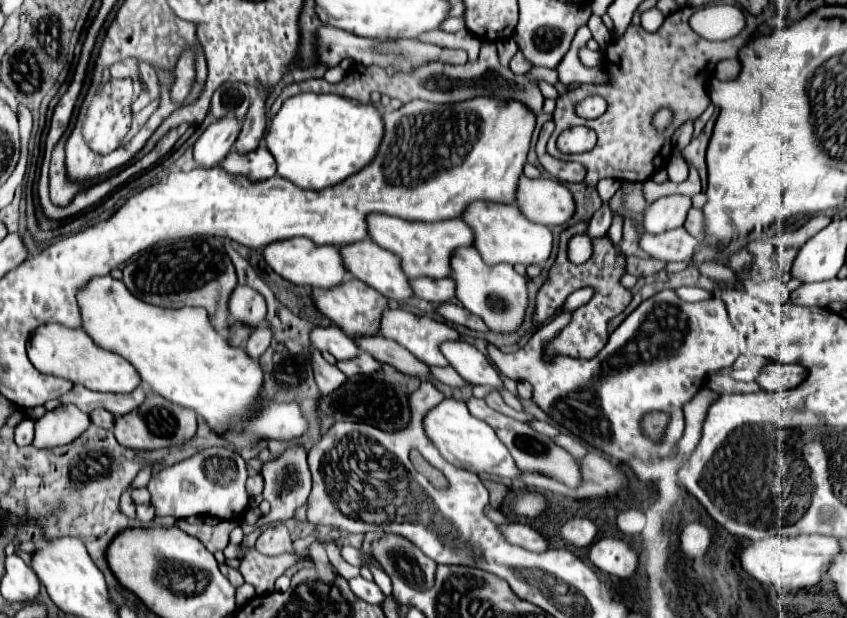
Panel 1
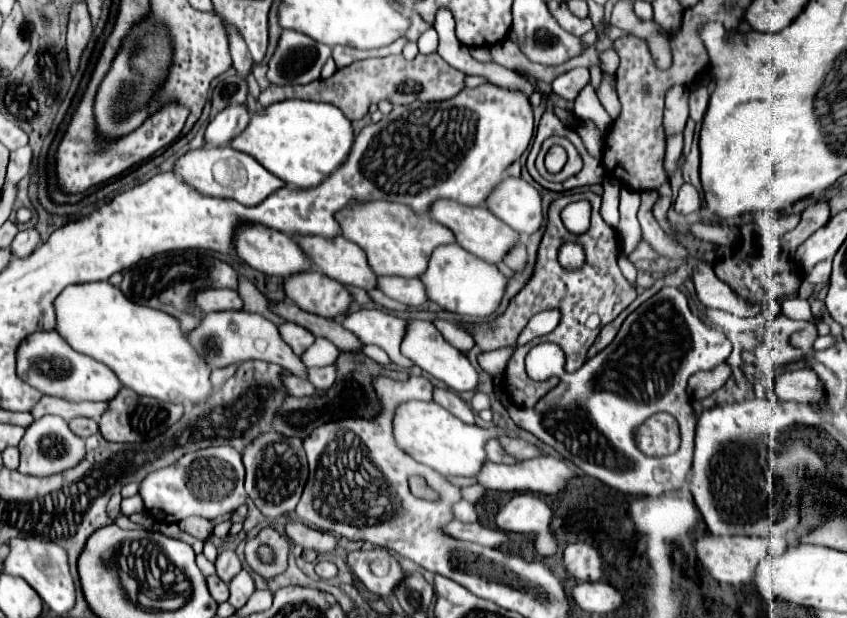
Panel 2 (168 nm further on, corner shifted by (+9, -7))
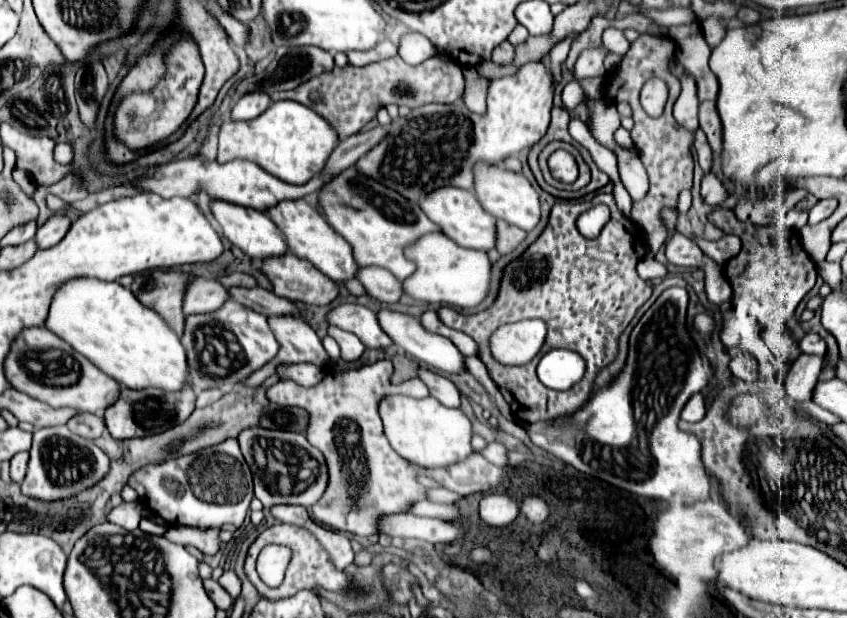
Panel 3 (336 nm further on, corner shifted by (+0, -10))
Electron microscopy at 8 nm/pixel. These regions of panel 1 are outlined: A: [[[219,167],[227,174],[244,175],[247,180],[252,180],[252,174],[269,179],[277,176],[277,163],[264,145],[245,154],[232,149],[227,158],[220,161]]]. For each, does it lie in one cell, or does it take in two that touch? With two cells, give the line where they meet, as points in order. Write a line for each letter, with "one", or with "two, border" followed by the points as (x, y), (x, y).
A: one

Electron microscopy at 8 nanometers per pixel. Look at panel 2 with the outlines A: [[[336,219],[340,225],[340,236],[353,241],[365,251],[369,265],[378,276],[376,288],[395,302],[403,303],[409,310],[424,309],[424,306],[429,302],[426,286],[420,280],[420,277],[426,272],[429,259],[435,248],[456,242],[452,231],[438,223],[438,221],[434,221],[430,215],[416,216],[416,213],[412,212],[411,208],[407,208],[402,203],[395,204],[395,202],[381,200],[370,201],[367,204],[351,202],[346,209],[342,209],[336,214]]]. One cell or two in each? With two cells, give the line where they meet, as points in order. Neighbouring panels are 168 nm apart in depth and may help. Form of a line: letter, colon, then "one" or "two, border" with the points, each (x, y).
A: two, border (378, 276), (395, 275), (419, 278)

